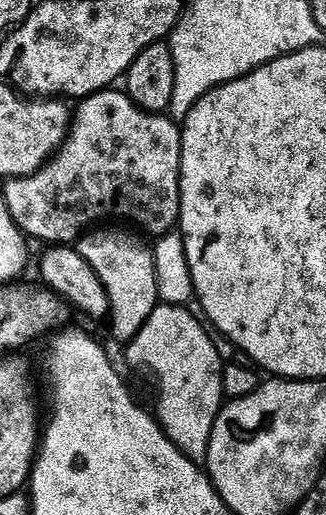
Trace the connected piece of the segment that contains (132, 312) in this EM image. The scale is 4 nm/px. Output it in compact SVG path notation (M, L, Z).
M95 228L84 234L75 246L78 253L89 261L90 267L105 284L110 298L111 332L121 344L126 344L135 338L137 332L144 326L145 320L159 305L154 251L149 246L140 244L138 233L127 230L105 232L103 228Z

